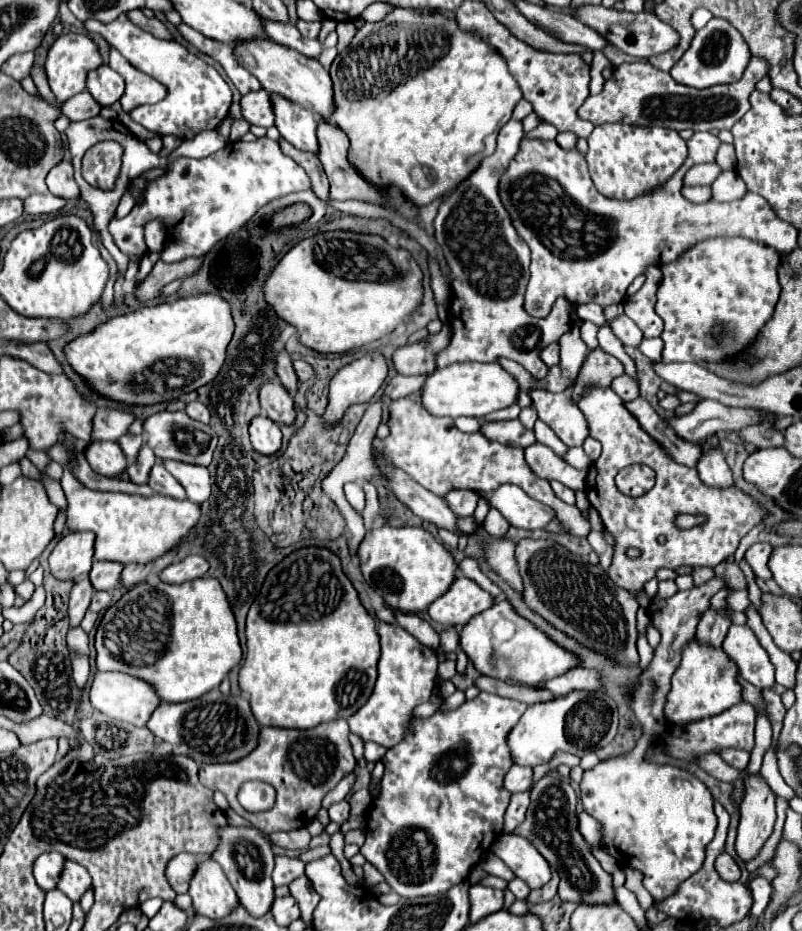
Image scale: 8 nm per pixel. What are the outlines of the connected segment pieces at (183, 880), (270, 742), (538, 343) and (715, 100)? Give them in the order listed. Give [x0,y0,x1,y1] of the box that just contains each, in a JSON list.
[[165,855,211,893],[199,719,357,835],[435,121,571,379],[579,59,769,131]]

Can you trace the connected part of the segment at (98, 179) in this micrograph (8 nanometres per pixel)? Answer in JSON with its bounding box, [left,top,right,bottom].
[83,141,123,189]

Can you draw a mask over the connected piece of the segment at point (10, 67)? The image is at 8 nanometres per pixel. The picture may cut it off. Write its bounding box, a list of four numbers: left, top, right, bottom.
[1,51,33,81]

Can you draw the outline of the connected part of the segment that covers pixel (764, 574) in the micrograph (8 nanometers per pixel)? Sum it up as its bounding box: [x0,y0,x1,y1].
[745,543,773,579]

